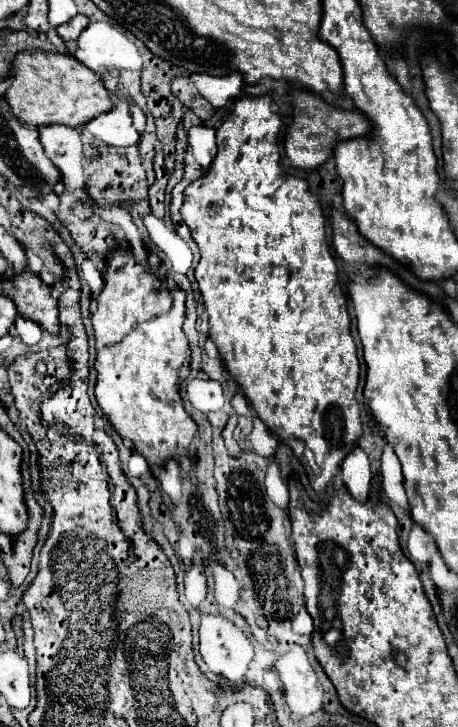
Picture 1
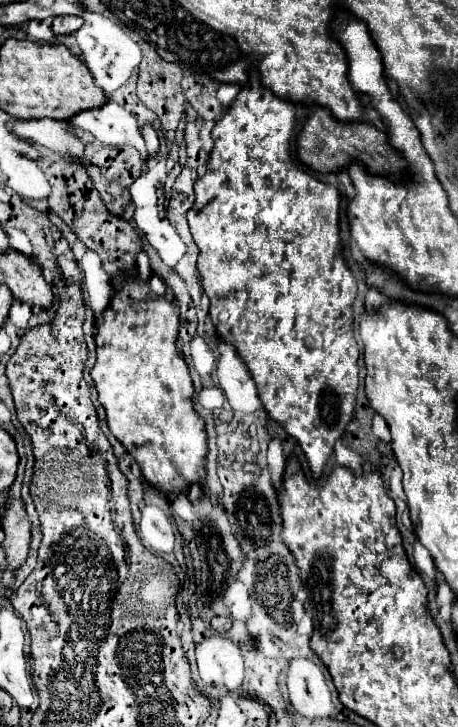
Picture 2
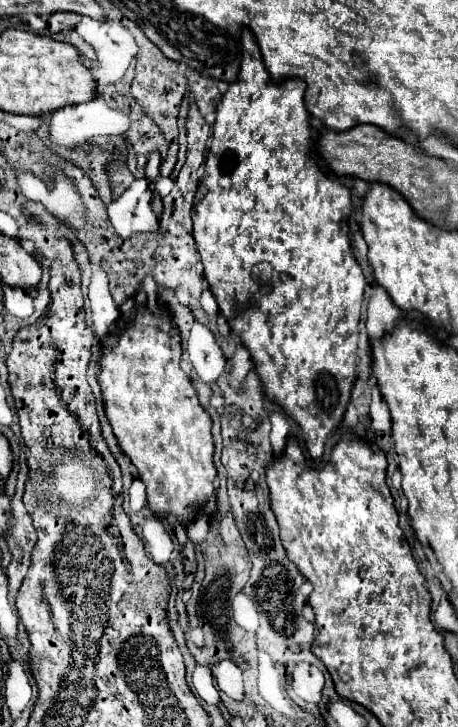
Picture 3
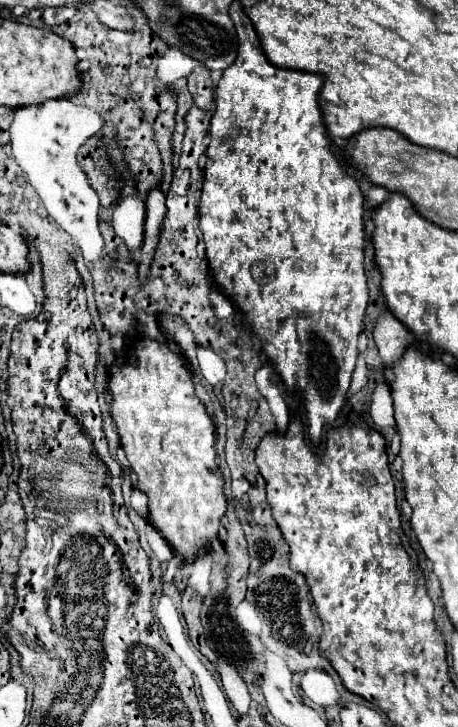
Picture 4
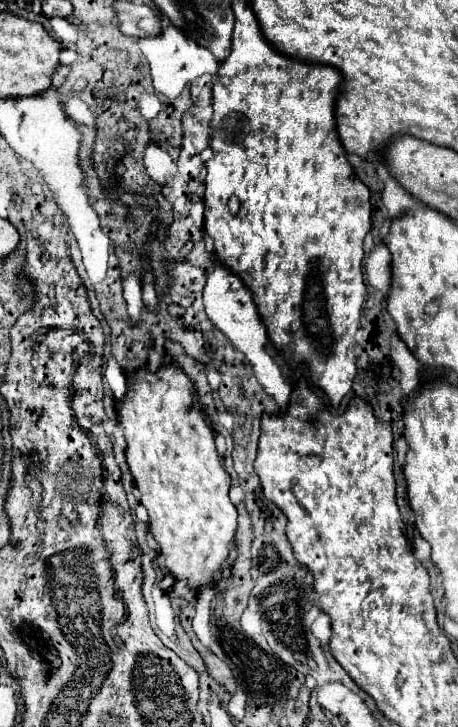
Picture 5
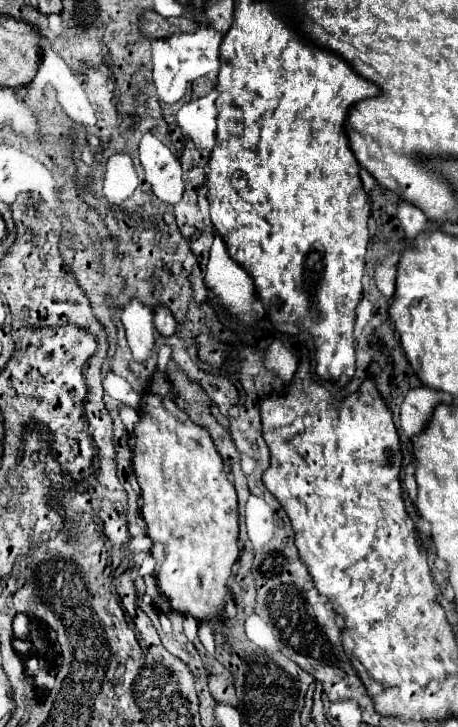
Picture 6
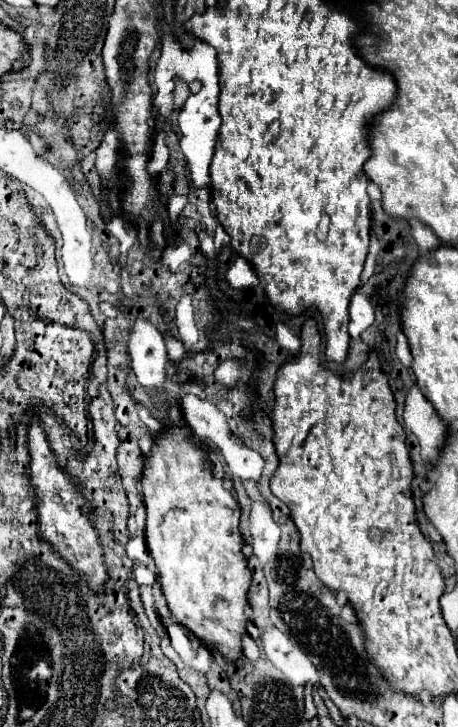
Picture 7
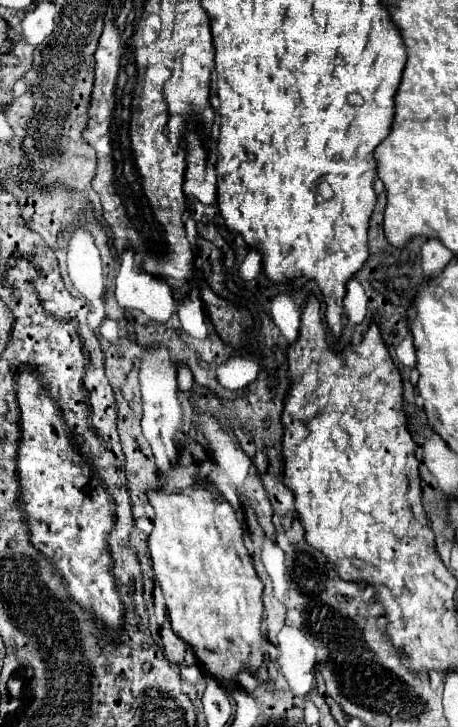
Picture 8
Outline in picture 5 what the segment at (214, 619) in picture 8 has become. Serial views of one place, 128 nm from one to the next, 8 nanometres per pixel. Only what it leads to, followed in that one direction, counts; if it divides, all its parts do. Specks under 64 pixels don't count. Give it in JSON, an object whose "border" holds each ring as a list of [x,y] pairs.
{"border":[[[166,364],[154,374],[142,368],[130,376],[130,382],[132,386],[122,398],[122,408],[118,410],[126,438],[126,462],[134,476],[136,488],[142,494],[140,504],[148,510],[150,532],[160,546],[160,558],[166,572],[174,576],[174,580],[184,580],[190,590],[198,592],[200,588],[218,580],[216,576],[224,568],[236,536],[238,516],[228,498],[230,476],[226,474],[216,452],[214,432],[200,412],[200,404],[192,392],[192,382],[178,366]]]}

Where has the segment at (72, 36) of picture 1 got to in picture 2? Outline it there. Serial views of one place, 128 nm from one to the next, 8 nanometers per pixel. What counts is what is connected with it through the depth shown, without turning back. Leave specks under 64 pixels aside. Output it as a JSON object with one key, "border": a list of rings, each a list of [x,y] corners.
{"border":[[[56,16],[52,22],[54,34],[72,34],[84,24],[82,16]]]}

